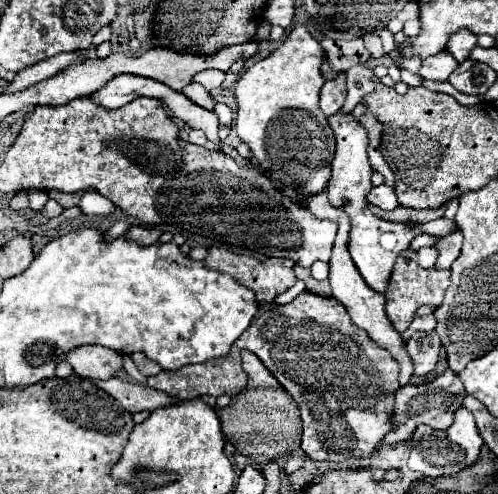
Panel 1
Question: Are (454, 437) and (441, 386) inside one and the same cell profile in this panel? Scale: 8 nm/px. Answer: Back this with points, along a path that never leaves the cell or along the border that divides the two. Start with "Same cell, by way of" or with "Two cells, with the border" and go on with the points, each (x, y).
Two cells, with the border (410, 442), (415, 430), (420, 425), (430, 426), (430, 429), (433, 430), (448, 430), (453, 425), (456, 411), (464, 407)

